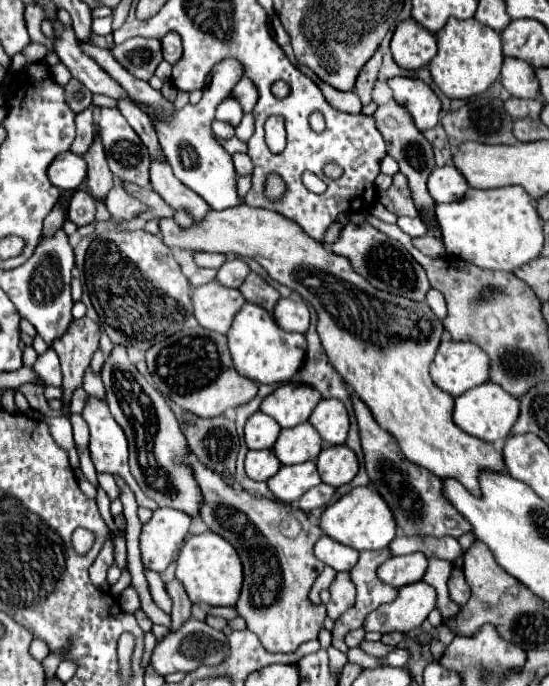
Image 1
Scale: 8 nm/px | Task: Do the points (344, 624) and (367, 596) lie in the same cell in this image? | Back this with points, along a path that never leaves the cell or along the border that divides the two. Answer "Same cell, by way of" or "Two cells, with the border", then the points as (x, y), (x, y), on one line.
Same cell, by way of (358, 612)

